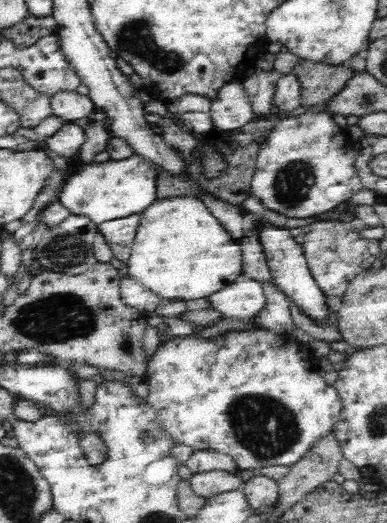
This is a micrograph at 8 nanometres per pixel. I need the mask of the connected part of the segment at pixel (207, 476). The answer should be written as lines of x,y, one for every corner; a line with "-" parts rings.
204,471
191,477
191,488
196,495
210,498
214,494
232,491
241,487
243,481
238,473
227,471

